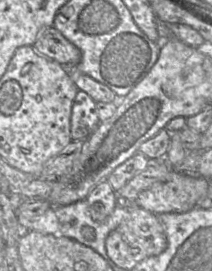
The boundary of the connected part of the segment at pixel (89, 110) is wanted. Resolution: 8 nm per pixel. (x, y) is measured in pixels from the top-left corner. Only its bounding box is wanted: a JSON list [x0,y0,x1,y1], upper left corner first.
[72,90,100,141]

